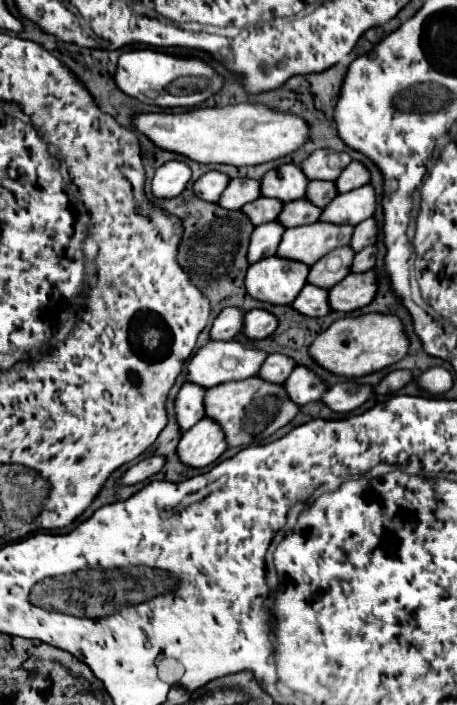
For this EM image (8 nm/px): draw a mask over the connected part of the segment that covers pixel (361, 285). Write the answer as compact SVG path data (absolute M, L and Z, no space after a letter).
M374 272L364 274L348 274L342 282L338 282L328 292L328 306L334 312L354 312L372 302L376 294Z

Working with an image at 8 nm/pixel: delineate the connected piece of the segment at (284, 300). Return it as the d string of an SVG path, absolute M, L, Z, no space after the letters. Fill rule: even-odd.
M262 258L246 272L246 292L260 302L286 306L300 294L306 284L308 266L300 262L286 262L284 258Z

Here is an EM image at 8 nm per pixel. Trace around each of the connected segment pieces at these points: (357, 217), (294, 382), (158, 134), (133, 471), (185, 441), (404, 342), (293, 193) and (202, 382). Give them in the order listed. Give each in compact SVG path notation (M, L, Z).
M370 184L350 190L348 194L338 194L320 214L320 222L330 224L350 224L356 226L370 218L376 210L376 194Z
M296 366L292 370L292 374L286 378L284 390L286 390L288 398L292 398L292 402L296 406L304 406L304 404L308 404L312 400L320 400L322 394L328 388L324 386L324 382L314 372L310 372L308 368Z
M234 104L224 108L196 108L188 112L144 112L132 116L132 128L144 134L156 148L186 156L200 164L230 164L230 166L256 166L284 154L290 154L304 142L304 122L294 114L276 114L262 104Z
M144 458L142 462L134 464L132 468L128 468L120 480L122 486L134 486L138 482L144 482L146 478L154 476L156 472L160 472L160 466L164 466L164 462L160 462L160 458Z
M202 418L188 432L184 432L176 446L180 462L192 468L210 466L224 454L224 450L224 434L220 434L220 428L216 428L216 424L208 418Z
M362 314L362 316L346 316L336 320L328 330L324 330L308 348L310 358L332 372L334 376L342 376L348 380L362 378L366 374L378 372L386 366L396 364L408 352L408 338L404 334L402 322L390 314Z
M296 164L278 166L260 180L260 196L276 198L280 202L292 202L304 198L308 178Z
M234 340L208 342L190 360L184 382L196 384L196 386L206 388L206 390L210 390L210 388L214 388L218 384L224 384L224 382L238 382L238 380L256 376L256 370L260 370L264 358L266 358L266 354L262 350L258 350L254 344L250 344L250 342L234 342Z

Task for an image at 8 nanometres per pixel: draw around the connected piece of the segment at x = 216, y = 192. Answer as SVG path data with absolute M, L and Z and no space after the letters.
M216 170L206 172L204 176L200 176L194 182L194 194L204 202L218 202L220 194L228 186L228 182L230 182L230 178L222 172L216 172Z

